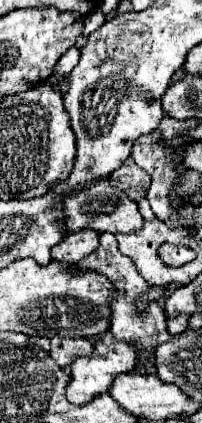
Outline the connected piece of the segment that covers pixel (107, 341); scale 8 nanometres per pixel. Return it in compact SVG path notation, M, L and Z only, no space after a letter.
M110 331L106 335L100 335L100 339L94 343L92 357L76 357L76 361L72 361L72 365L70 365L72 367L72 381L66 389L68 401L72 401L74 405L82 405L96 395L106 393L112 387L114 377L120 373L134 371L136 363L138 363L138 353L132 343L116 341Z

